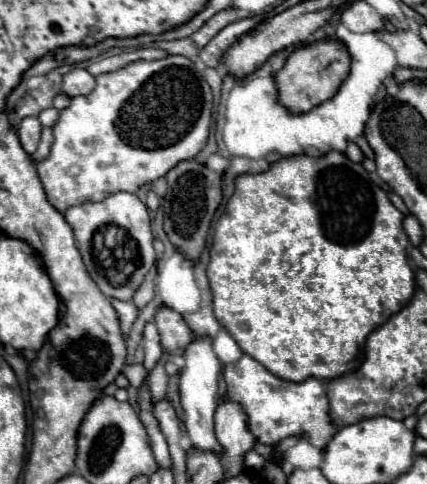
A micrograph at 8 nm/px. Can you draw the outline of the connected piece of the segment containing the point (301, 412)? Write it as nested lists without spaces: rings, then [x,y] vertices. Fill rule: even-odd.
[[[242,356],[238,362],[224,366],[224,382],[230,402],[238,402],[248,416],[248,428],[260,444],[276,446],[288,436],[306,436],[316,448],[324,448],[336,434],[336,426],[328,416],[328,398],[324,386],[316,378],[304,382],[286,382],[268,372],[260,362]]]

